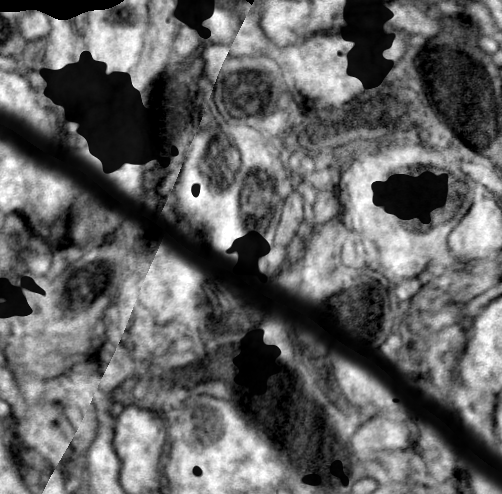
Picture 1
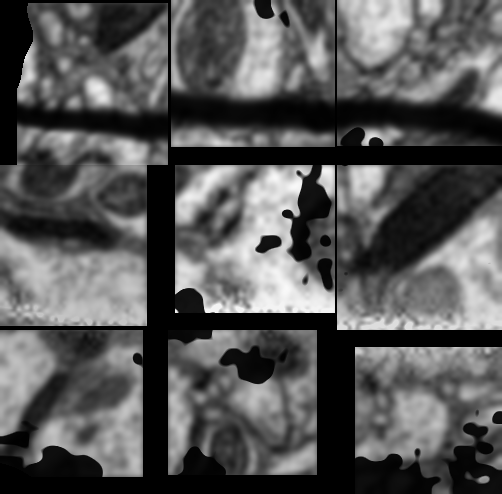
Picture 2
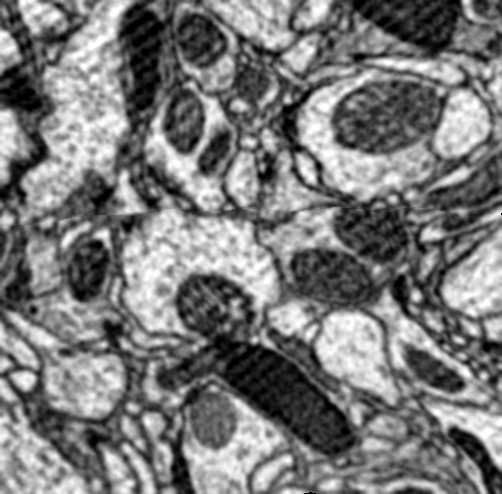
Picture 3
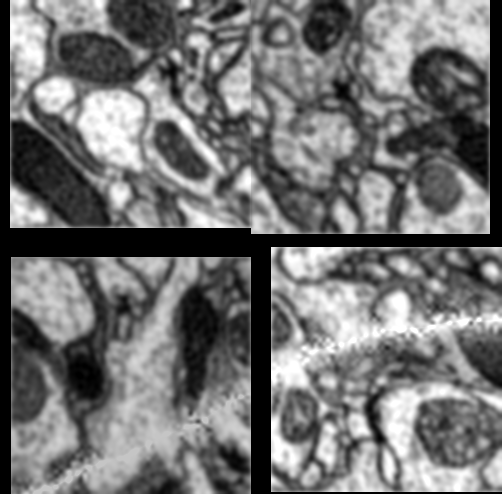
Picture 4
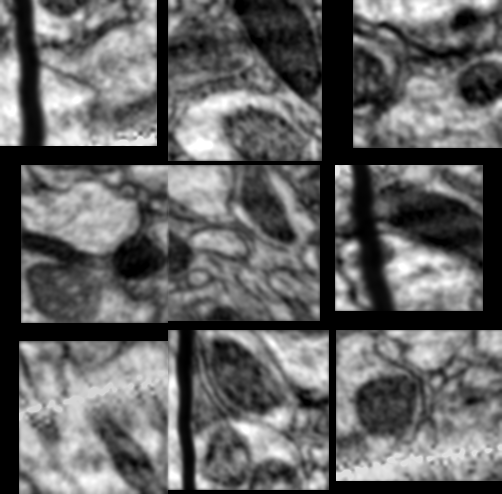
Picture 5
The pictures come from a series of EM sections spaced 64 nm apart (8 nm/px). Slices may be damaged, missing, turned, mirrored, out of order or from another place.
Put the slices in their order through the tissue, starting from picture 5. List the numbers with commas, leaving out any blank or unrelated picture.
5, 1, 4, 3, 2

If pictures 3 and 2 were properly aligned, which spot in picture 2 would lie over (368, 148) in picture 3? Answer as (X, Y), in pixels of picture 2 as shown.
(233, 57)

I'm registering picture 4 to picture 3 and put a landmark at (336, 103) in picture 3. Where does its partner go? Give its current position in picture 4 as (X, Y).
(413, 406)

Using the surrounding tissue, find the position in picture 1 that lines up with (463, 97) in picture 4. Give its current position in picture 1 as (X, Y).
(242, 317)

